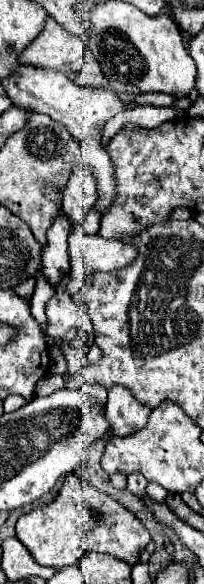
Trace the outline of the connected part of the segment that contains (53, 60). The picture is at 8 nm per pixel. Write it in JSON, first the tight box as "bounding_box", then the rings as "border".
{"bounding_box":[21,16,85,76],"border":[[[49,16],[45,30],[21,54],[21,64],[51,68],[71,76],[81,70],[83,54],[85,50],[81,38],[73,38],[71,32],[65,32],[65,28]]]}

